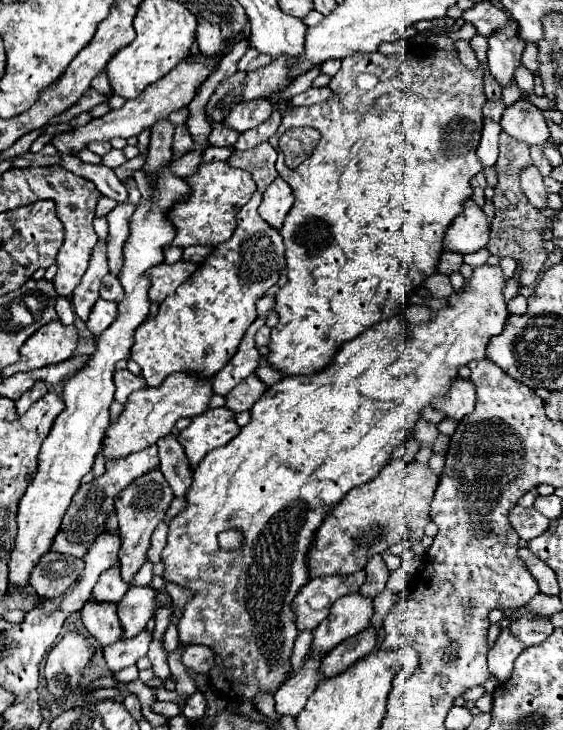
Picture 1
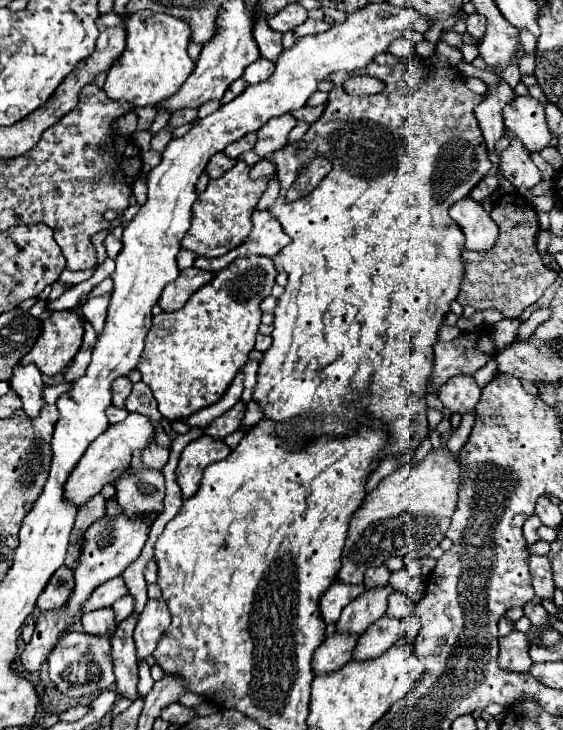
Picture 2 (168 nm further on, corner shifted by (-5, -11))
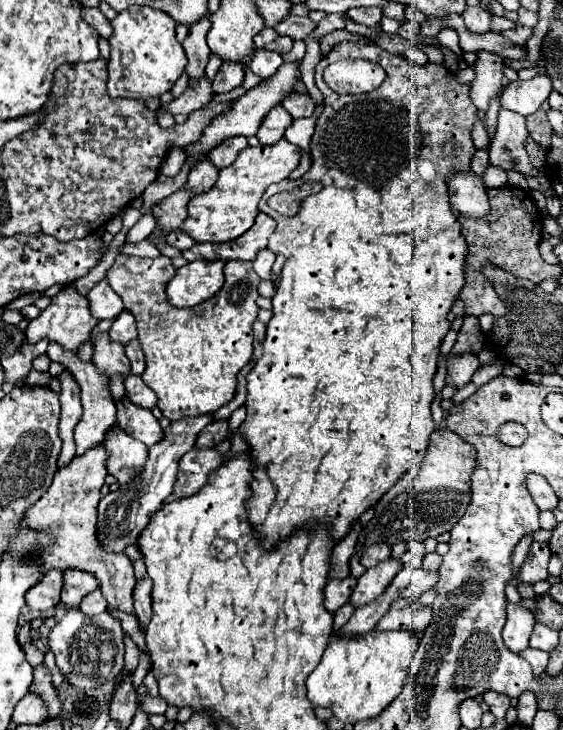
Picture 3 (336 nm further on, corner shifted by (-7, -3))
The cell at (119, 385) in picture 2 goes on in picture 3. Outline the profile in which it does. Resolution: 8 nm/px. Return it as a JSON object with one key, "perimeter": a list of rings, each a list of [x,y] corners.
{"perimeter":[[[107,333],[97,335],[95,343],[95,353],[93,353],[93,365],[107,375],[109,379],[113,375],[121,375],[121,377],[129,377],[131,375],[131,363],[125,355],[125,347],[121,343],[113,343]]]}

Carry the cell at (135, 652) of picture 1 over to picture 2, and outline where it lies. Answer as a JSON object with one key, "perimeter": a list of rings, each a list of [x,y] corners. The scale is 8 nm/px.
{"perimeter":[[[147,599],[133,631],[137,659],[147,659],[151,651],[155,651],[153,647],[157,647],[163,631],[167,629],[167,623],[171,623],[167,603],[163,603],[163,599]]]}

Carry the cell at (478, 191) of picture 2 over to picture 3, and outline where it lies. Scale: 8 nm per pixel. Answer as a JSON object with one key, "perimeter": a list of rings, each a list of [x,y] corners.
{"perimeter":[[[481,149],[475,151],[473,161],[471,161],[471,171],[473,171],[475,175],[483,177],[485,171],[487,171],[487,167],[489,167],[489,155],[487,155],[487,151],[485,151],[485,149],[483,149],[483,151],[481,151]]]}

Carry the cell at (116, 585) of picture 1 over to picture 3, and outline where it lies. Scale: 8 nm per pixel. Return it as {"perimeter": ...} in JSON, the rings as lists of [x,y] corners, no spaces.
{"perimeter":[[[67,569],[63,573],[63,591],[61,591],[61,601],[67,607],[77,609],[81,599],[89,593],[89,591],[97,591],[99,583],[97,579],[93,579],[93,575],[89,575],[87,571],[79,571],[79,569]]]}

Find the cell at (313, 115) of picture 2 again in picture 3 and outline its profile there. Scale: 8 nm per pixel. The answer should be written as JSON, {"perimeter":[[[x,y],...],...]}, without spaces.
{"perimeter":[[[291,93],[289,97],[285,97],[285,99],[283,99],[283,103],[281,103],[281,105],[291,113],[291,117],[293,117],[293,119],[309,117],[309,115],[313,113],[313,109],[315,109],[313,99],[311,99],[309,95],[301,95],[301,93]]]}

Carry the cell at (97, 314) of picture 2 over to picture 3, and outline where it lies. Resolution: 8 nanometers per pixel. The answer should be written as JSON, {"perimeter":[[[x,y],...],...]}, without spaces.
{"perimeter":[[[105,279],[99,281],[89,291],[87,299],[89,299],[89,309],[97,319],[115,319],[123,309],[121,297],[109,287],[109,283]]]}

